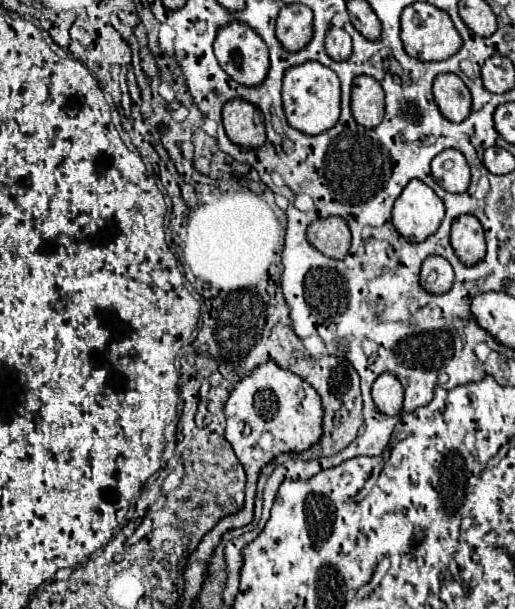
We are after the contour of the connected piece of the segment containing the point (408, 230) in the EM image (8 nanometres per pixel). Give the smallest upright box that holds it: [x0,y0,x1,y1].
[393,180,443,242]

